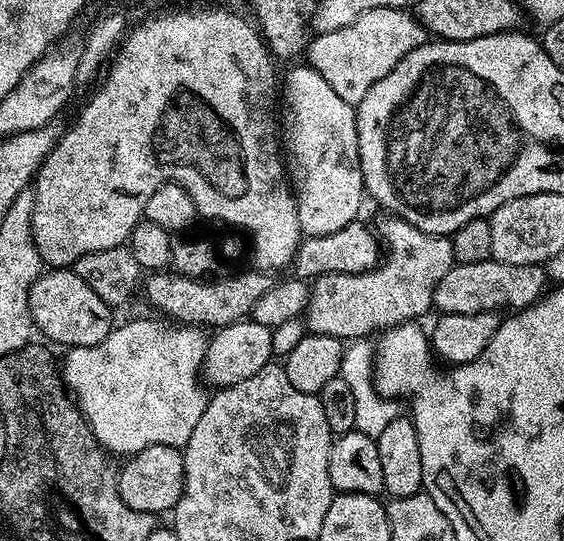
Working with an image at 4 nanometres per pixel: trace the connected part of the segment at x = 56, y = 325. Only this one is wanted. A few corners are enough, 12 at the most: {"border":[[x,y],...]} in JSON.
{"border":[[74,268],[39,274],[31,324],[62,347],[93,347],[112,306]]}

